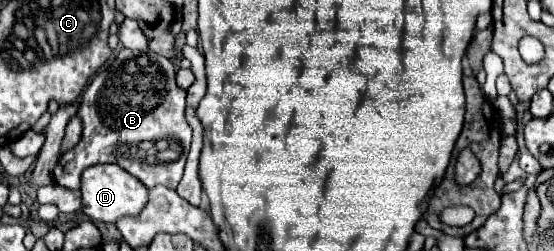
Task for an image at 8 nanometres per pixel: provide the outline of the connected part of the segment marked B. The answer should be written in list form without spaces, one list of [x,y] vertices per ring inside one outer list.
[[[121,49],[117,59],[89,83],[77,117],[83,121],[81,141],[59,159],[55,183],[67,189],[81,187],[81,173],[97,163],[117,163],[147,185],[175,189],[183,175],[191,143],[191,127],[185,121],[185,91],[175,83],[171,59],[153,51],[139,53]]]

